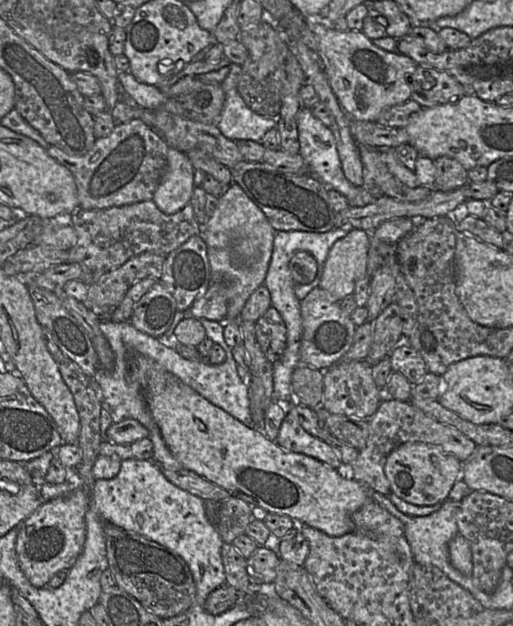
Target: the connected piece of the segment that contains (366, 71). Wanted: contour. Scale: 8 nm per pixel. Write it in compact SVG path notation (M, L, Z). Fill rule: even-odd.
M319 19L311 26L317 36L318 55L330 87L349 118L376 122L383 109L412 100L411 77L418 65L412 58L376 46L362 31L349 29L340 32Z

